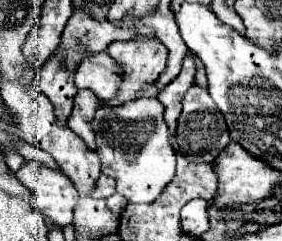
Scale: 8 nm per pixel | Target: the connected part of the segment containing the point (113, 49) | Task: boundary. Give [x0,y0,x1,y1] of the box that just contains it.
[100,39,168,107]

